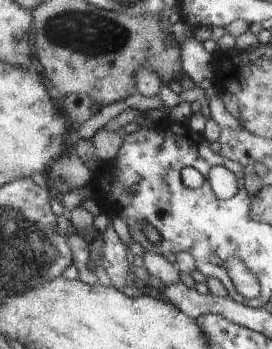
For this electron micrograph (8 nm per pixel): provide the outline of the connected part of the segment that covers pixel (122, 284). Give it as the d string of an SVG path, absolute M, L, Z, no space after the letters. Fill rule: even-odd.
M112 224L103 233L104 237L104 257L103 267L105 267L112 286L119 291L124 291L125 287L132 284L133 275L129 268L130 258L127 257L127 245L119 237L117 229Z

